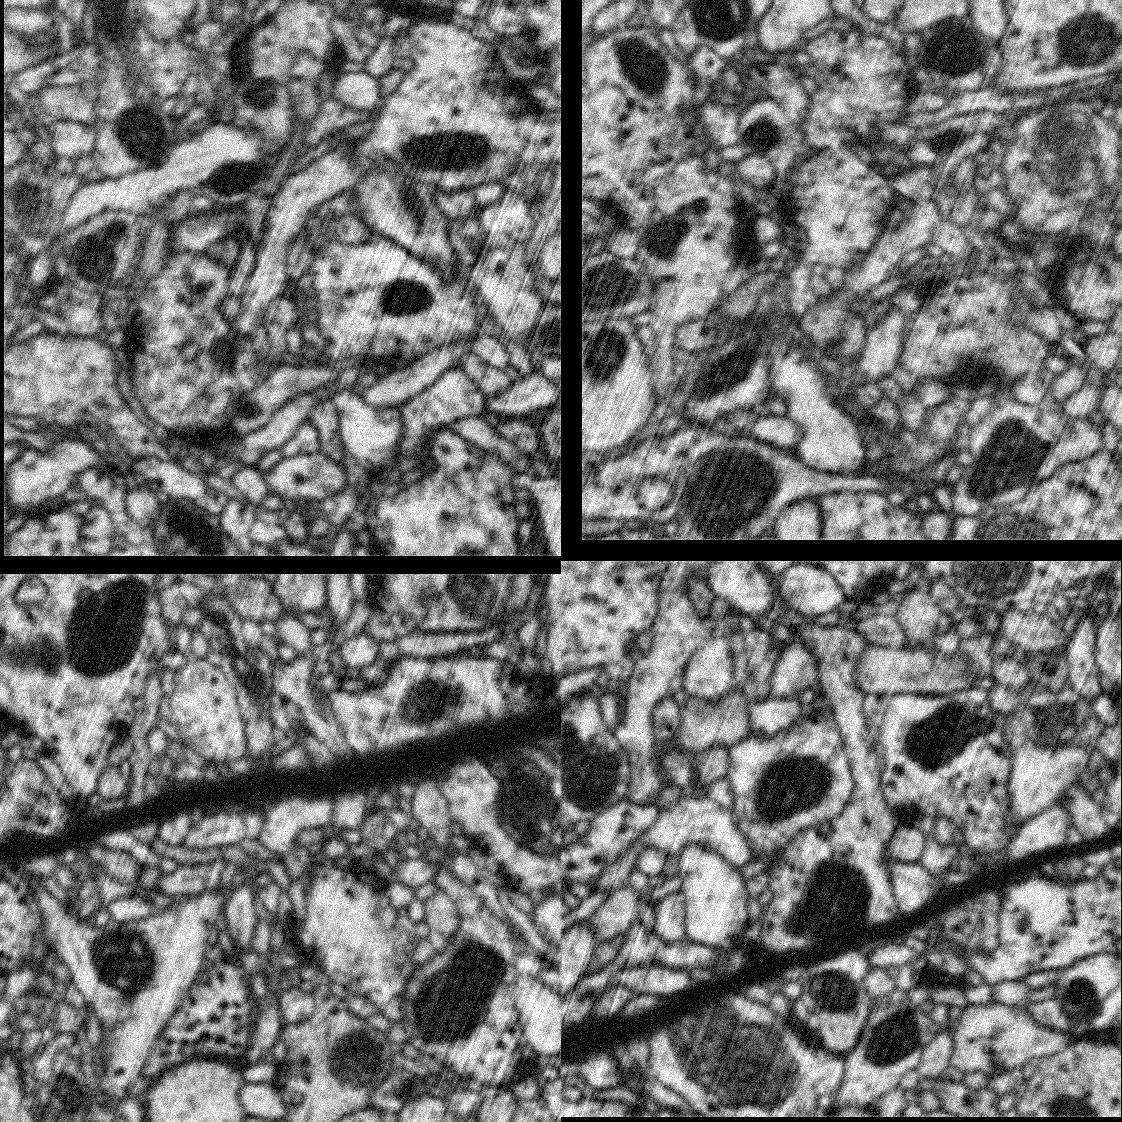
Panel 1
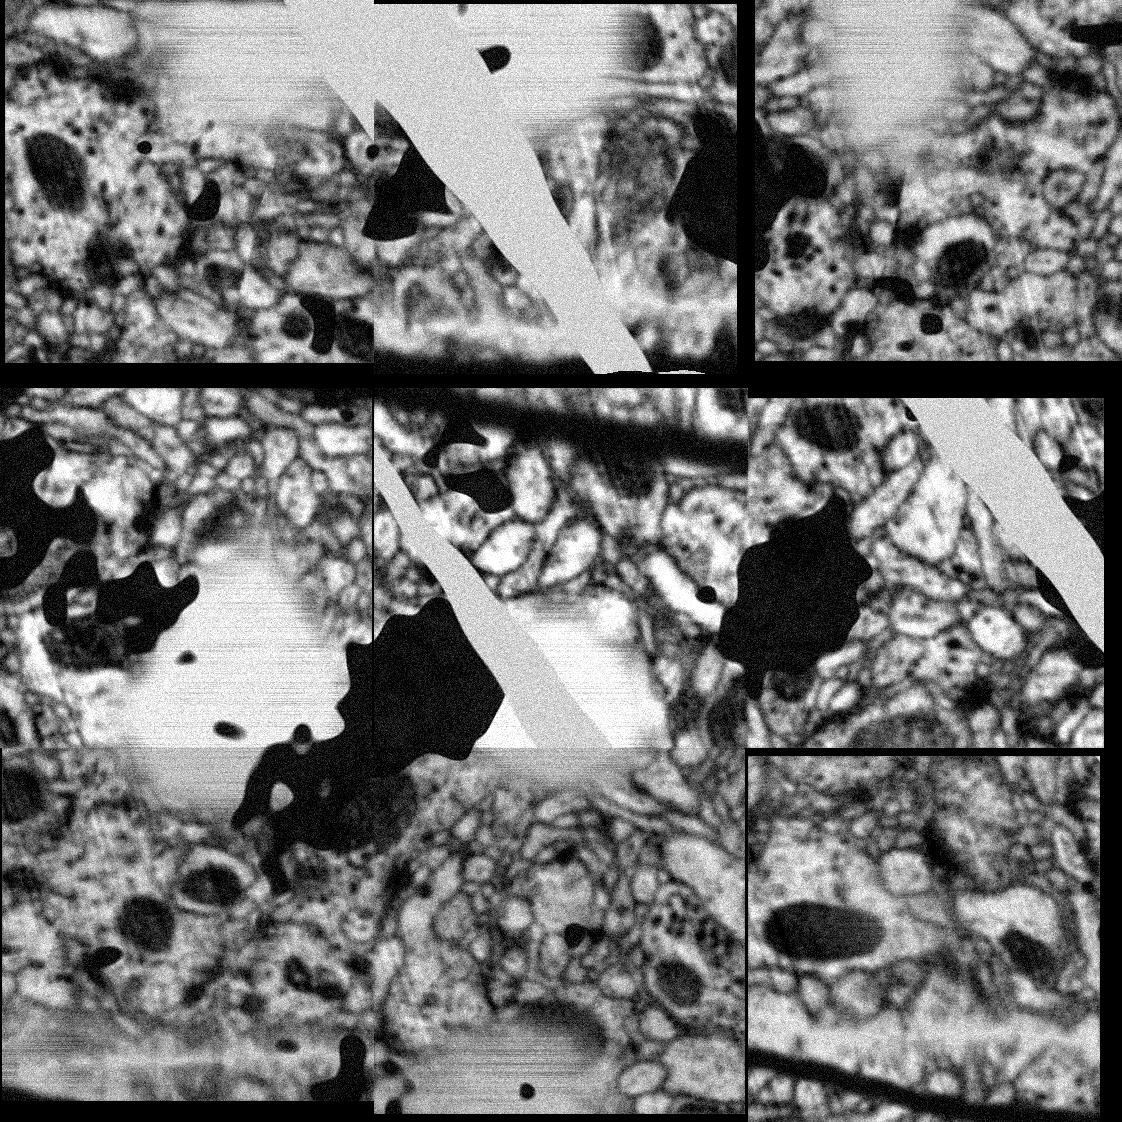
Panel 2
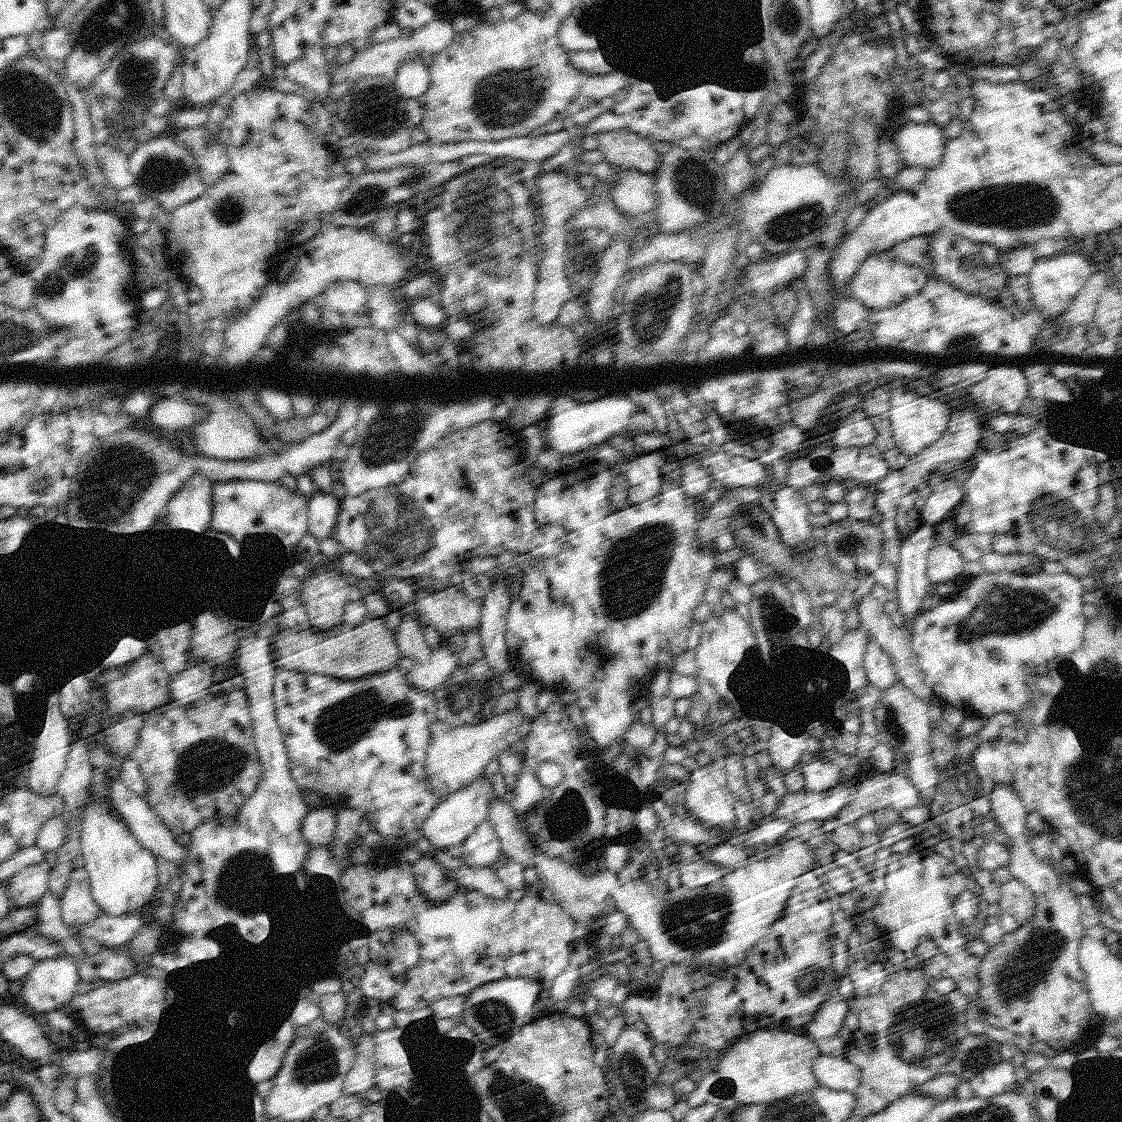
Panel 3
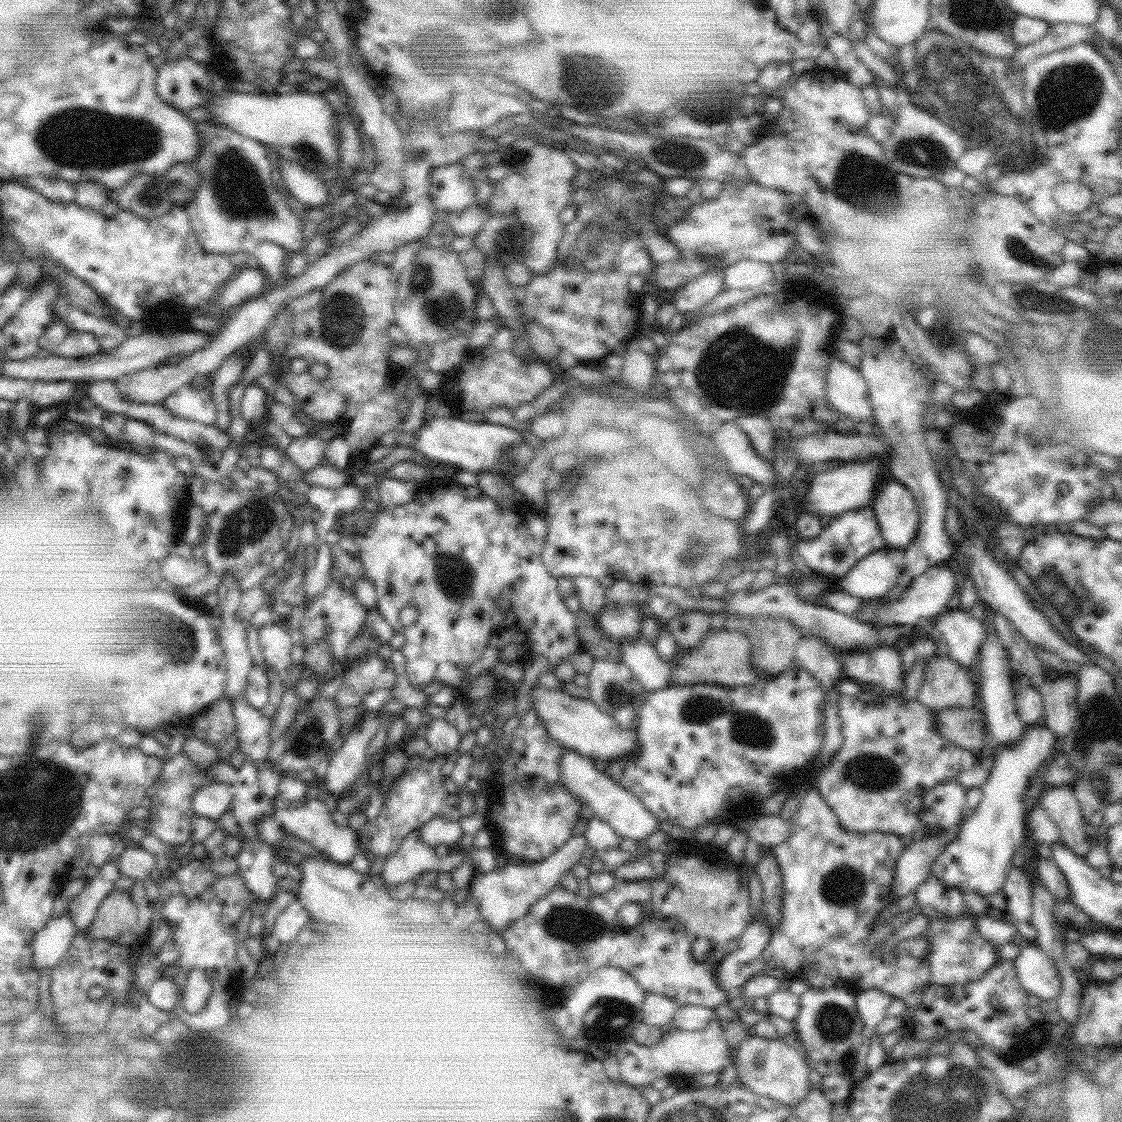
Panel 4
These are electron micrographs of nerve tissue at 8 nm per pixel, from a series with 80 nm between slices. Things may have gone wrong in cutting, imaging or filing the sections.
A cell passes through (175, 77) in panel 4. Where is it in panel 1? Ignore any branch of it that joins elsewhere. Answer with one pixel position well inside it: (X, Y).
(359, 90)

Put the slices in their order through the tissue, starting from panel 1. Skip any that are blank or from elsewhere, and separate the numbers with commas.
1, 3, 2, 4

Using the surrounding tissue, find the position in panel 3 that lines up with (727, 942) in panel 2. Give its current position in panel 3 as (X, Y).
(758, 939)

